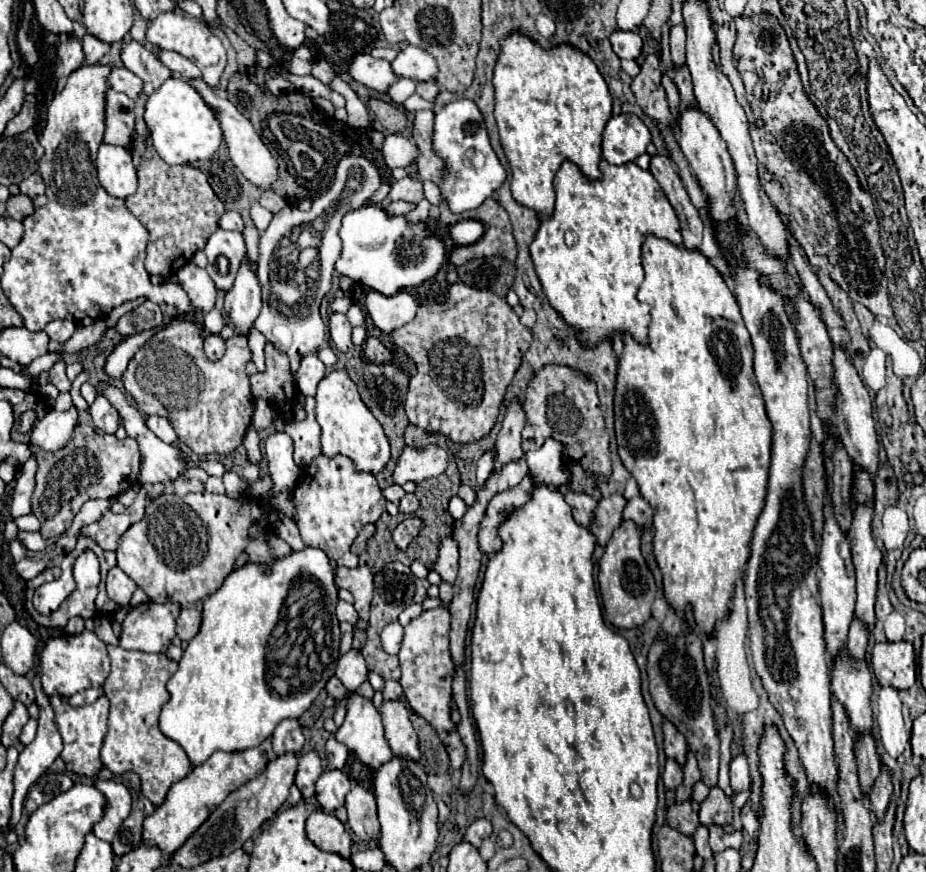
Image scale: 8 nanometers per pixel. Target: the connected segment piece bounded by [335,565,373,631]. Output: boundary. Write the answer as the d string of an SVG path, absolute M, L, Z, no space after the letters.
M359 565L355 569L339 567L335 571L335 585L341 589L349 589L355 595L355 611L359 613L359 621L355 629L365 631L369 625L369 603L373 595L373 573L369 565Z

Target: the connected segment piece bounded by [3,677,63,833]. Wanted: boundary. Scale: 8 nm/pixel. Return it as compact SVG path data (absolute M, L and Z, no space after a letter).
M35 677L33 679L33 687L35 687L35 695L37 695L37 705L39 705L39 729L37 729L37 737L31 745L27 745L23 749L23 753L19 753L19 761L17 761L17 767L15 767L15 777L13 777L13 785L15 785L15 793L13 793L13 813L11 813L11 819L9 819L9 825L3 827L3 831L11 831L19 819L21 819L21 811L23 811L23 801L25 801L25 795L29 791L29 787L33 785L33 781L59 757L61 749L63 749L63 739L53 723L53 709L49 705L49 699L47 695L43 693L43 687L41 687L41 679Z

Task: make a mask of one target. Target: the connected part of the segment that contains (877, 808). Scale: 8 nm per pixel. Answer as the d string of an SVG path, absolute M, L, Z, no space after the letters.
M881 767L881 775L877 777L875 785L873 785L873 791L869 795L869 801L873 805L873 813L877 819L883 817L885 809L887 809L887 803L891 799L891 793L893 793L893 783L891 783L891 773Z

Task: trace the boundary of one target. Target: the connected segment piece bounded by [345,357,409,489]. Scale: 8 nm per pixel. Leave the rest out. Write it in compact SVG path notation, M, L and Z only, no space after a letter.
M353 357L351 361L347 361L345 365L349 377L359 385L359 395L363 399L363 403L369 407L369 411L377 417L377 421L383 425L385 429L385 435L391 443L391 461L385 465L385 469L377 475L377 483L381 489L389 487L393 481L391 481L391 473L397 465L397 459L405 447L405 439L403 439L403 433L409 425L407 417L405 417L405 411L403 411L403 399L405 399L405 391L407 391L407 383L409 383L409 377L395 365L387 363L387 365L375 365L375 363L367 363L365 359L361 357Z

